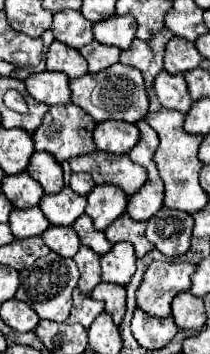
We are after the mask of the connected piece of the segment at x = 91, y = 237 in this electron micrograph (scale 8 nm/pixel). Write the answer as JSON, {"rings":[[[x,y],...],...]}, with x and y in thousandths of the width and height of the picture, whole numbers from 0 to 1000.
{"rings":[[[390,605],[390,610],[352,627],[343,644],[362,650],[381,684],[390,684],[400,695],[438,701],[457,718],[486,723],[486,718],[505,718],[505,712],[533,701],[533,689],[524,689],[514,672],[495,667],[495,655],[457,650],[448,633],[438,633],[438,616],[419,616],[410,605]]]}

